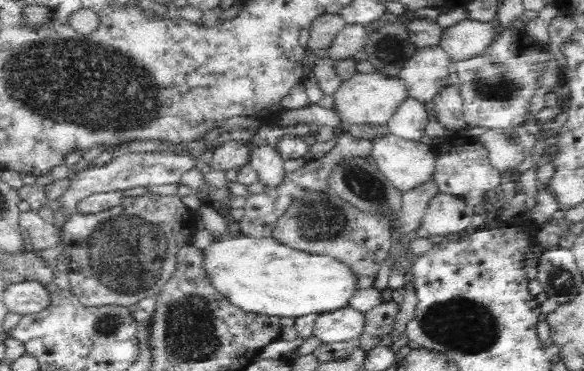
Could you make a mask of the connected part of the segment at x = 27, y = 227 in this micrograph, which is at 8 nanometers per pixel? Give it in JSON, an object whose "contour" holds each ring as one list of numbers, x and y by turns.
{"contour":[[34,210,19,214,20,231,28,240,28,248,35,252,55,247,61,243,62,232,54,222,45,221]]}

